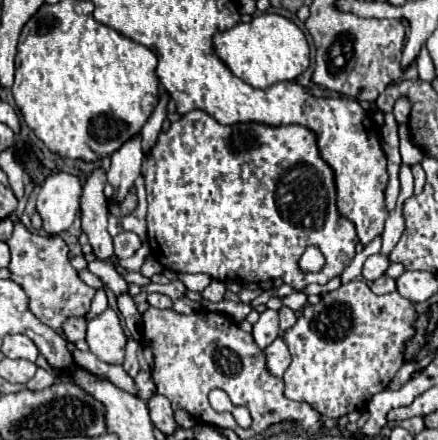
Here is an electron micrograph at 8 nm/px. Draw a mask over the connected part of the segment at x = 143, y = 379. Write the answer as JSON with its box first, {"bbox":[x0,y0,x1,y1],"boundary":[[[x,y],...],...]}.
{"bbox":[134,371,156,403],"boundary":[[[140,371],[134,381],[136,381],[136,387],[138,387],[138,391],[140,391],[140,397],[148,403],[150,397],[152,397],[152,393],[156,393],[156,385],[154,385],[150,373],[148,373],[148,371]]]}

